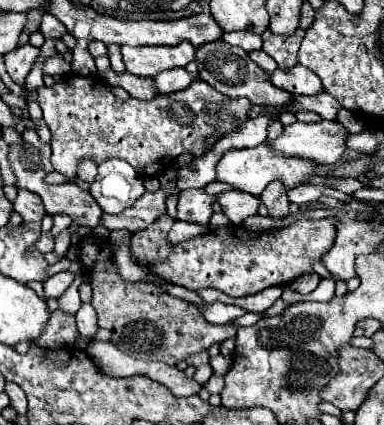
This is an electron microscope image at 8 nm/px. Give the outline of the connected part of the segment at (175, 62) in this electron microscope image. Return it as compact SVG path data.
M183 41L175 47L121 47L123 63L137 77L155 77L161 71L185 67L195 59L195 47Z

